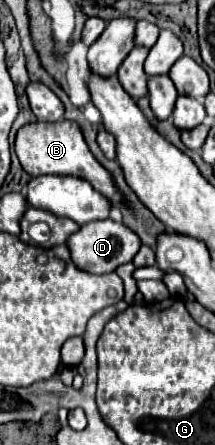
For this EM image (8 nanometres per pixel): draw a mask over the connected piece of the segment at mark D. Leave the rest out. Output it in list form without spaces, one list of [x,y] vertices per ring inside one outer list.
[[[104,219],[104,221],[90,221],[90,223],[82,225],[78,233],[68,237],[66,245],[70,249],[72,263],[78,269],[92,273],[92,275],[106,275],[106,273],[112,273],[116,267],[132,261],[132,257],[140,249],[140,239],[126,225],[116,223],[112,219]]]

